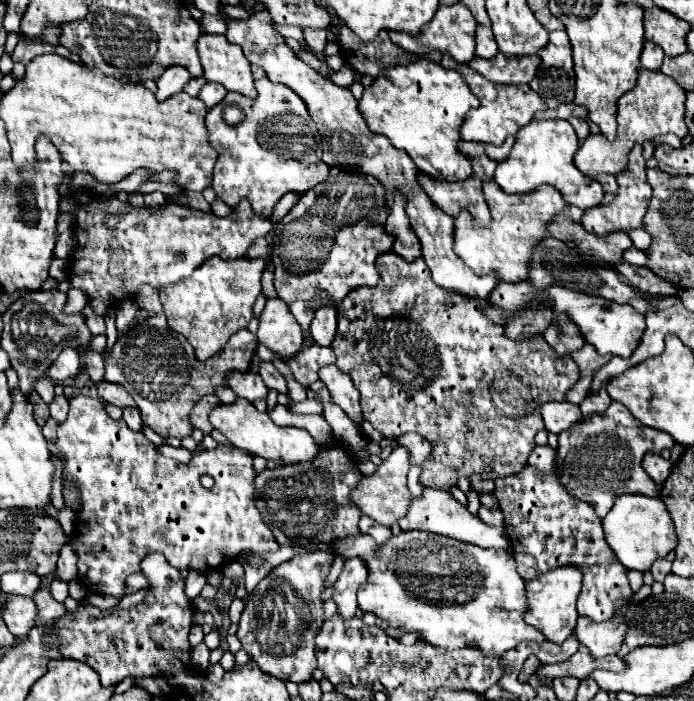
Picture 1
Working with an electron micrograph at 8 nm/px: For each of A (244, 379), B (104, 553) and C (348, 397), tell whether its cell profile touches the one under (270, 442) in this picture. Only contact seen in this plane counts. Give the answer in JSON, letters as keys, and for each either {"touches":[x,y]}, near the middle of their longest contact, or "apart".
{"A":{"touches":[245,399]},"B":{"touches":[240,448]},"C":"apart"}

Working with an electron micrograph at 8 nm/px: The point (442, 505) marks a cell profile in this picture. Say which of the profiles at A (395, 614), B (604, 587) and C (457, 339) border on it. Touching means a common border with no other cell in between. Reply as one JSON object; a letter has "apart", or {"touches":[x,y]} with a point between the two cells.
{"A":{"touches":[471,543]},"B":{"touches":[507,537]},"C":{"touches":[439,490]}}

